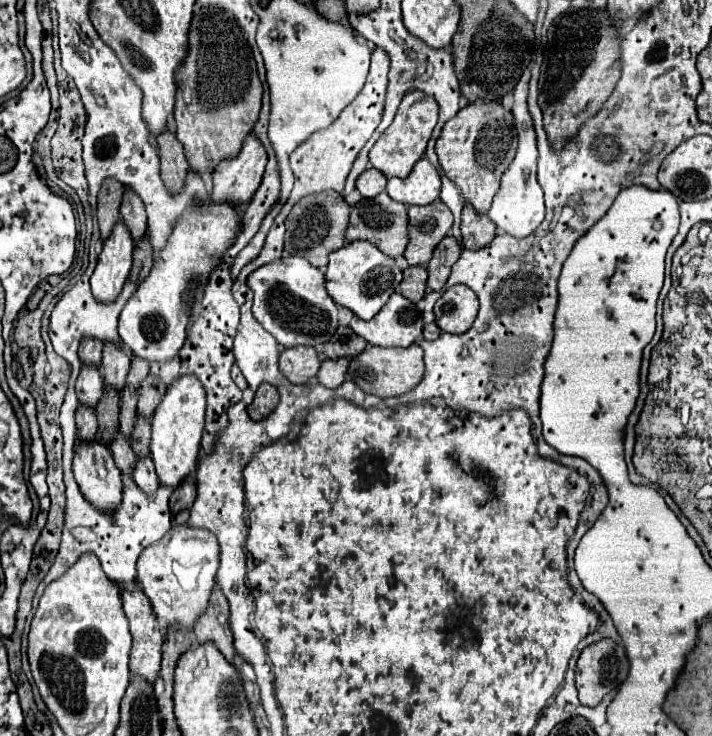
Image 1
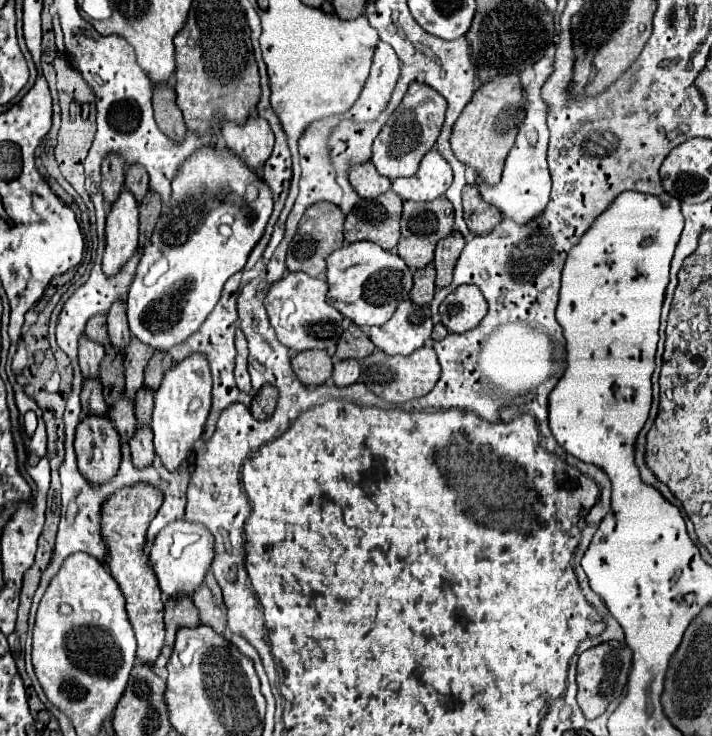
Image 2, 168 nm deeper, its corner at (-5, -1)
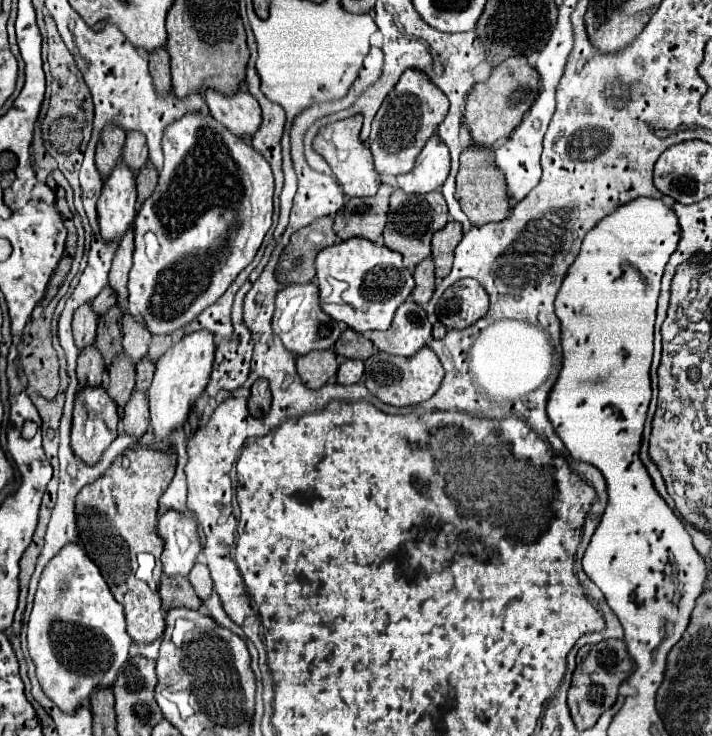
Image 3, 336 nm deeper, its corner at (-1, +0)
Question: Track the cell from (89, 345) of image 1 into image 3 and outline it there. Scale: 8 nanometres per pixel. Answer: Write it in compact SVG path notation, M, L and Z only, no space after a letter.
M107 285L95 299L93 299L93 309L99 313L99 315L103 315L111 305L115 305L115 299L117 299L117 295L115 295L115 291Z

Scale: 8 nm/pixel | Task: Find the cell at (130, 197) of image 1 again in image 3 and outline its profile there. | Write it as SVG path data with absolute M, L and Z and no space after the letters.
M129 131L127 133L127 141L125 141L125 147L123 147L123 161L133 171L137 171L139 167L145 165L145 161L147 161L147 145L145 145L145 139L143 139L141 131Z

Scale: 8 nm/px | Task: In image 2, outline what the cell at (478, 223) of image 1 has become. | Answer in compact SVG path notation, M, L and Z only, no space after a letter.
M467 186L463 190L463 208L465 208L465 222L475 236L491 234L491 230L503 218L499 210L495 210L495 206L489 206L487 202L483 202L475 186Z

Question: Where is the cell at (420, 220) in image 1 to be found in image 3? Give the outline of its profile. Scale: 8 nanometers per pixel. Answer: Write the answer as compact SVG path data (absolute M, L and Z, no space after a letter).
M395 189L389 203L389 217L383 229L385 247L399 251L403 255L403 263L407 269L413 269L425 257L431 255L431 237L437 229L441 229L449 221L447 217L447 203L441 191L431 191L423 195L409 195L401 189Z

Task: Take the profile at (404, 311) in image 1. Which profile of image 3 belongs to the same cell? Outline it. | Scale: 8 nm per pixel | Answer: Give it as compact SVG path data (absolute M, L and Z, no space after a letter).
M407 299L397 309L387 331L371 331L367 337L379 351L411 357L431 337L431 323L427 321L427 313L423 311L423 307L413 299Z

